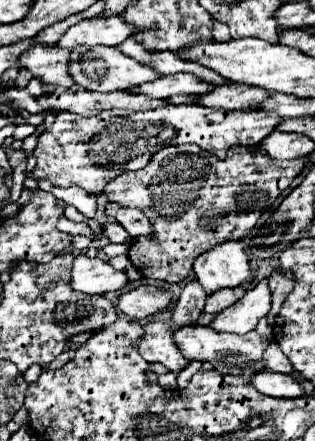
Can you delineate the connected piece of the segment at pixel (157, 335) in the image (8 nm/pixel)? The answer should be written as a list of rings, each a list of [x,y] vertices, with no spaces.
[[[162,321],[146,323],[138,353],[148,363],[162,363],[172,373],[180,373],[188,365],[188,361],[178,351],[178,347],[172,339],[172,333],[174,333],[174,329]]]

